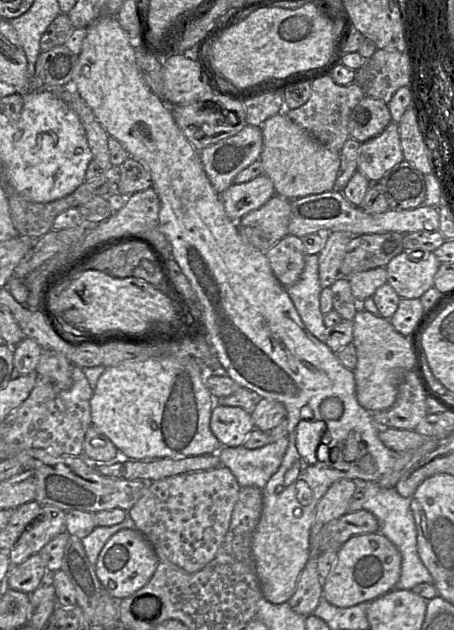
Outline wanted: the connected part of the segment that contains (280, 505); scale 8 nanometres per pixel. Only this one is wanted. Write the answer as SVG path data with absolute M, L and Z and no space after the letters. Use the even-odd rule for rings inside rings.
M104 16L97 19L87 27L87 35L82 44L81 53L77 56L76 65L71 80L72 87L79 93L81 98L92 109L94 115L101 125L107 131L109 136L115 137L131 157L140 161L149 170L152 178L152 188L156 191L160 199L159 210L159 229L170 241L173 249L173 259L178 263L184 275L187 277L198 300L197 321L205 335L205 339L210 344L216 358L220 371L226 373L231 379L241 387L256 392L259 396L269 400L279 401L284 404L288 421L289 444L282 463L276 473L270 478L266 486L262 489L263 507L259 522L252 535L251 551L255 564L255 571L260 583L263 597L274 604L287 602L296 591L297 581L300 573L310 559L310 532L314 522L315 510L318 502L327 492L329 487L340 479L351 479L358 483L377 482L379 478L390 469L397 458L397 452L386 447L379 438L381 427L374 421L370 411L363 408L356 397L356 382L352 370L343 366L337 357L325 342L318 340L302 322L286 288L278 281L273 274L266 252L252 246L239 232L237 222L231 220L221 199L221 195L213 188L208 176L205 173L201 161L200 153L186 138L182 130L174 120L171 107L155 93L153 93L143 80L136 64L136 40L131 39L128 33L121 27L116 16ZM329 397L340 399L344 406L344 412L338 420L328 420L322 416L320 405L323 400ZM351 435L357 441L357 446L365 450L365 454L356 460L345 461L343 459L343 447L351 447Z

